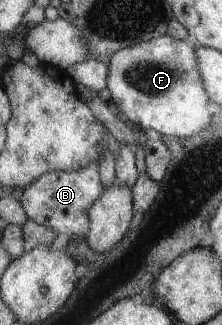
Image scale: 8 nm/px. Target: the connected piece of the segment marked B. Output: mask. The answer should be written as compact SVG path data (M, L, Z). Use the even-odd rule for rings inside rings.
M92 161L85 169L52 171L41 174L30 186L22 190L19 202L28 219L52 228L54 232L70 234L70 240L84 238L90 224L88 212L102 192L97 164Z

